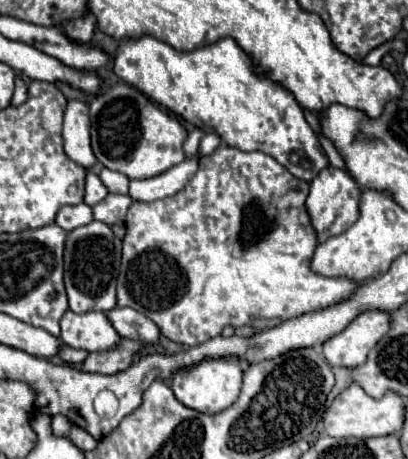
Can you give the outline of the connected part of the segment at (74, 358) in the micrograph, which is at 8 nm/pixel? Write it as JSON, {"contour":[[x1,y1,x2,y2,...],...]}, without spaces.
{"contour":[[63,347,61,351,59,351,59,357,65,361,65,363,69,363,69,365,81,365,85,359,87,359,87,351,79,351,79,349,71,349,71,347]]}

